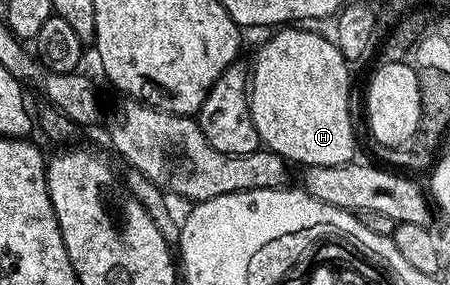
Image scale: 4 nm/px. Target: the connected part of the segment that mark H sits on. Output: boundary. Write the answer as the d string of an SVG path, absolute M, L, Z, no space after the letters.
M282 27L277 30L275 37L270 37L258 49L254 57L254 73L248 77L248 96L250 99L250 114L252 123L258 131L259 142L273 153L279 153L287 162L299 161L299 166L308 165L345 165L353 162L354 157L354 121L350 118L350 70L351 66L342 57L335 42L328 36L321 37L318 33L309 33L306 27Z

